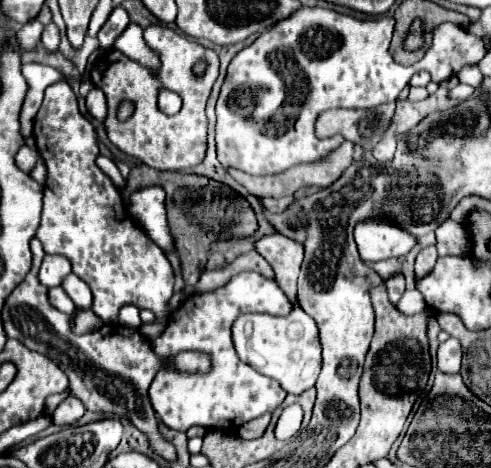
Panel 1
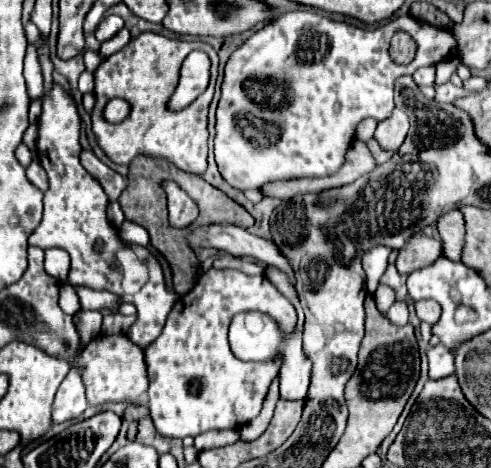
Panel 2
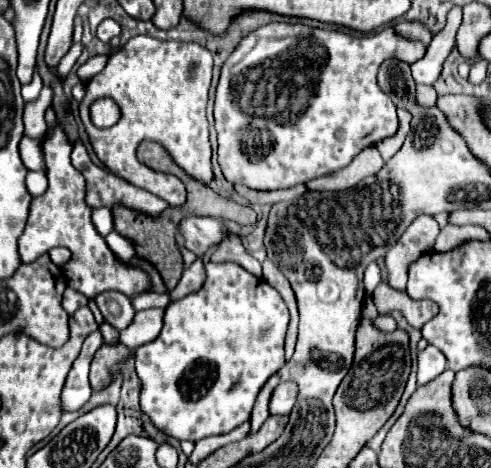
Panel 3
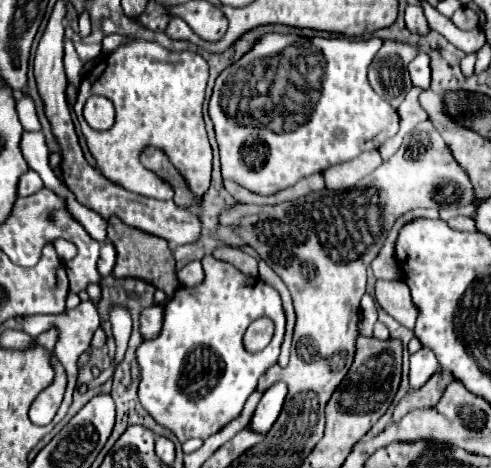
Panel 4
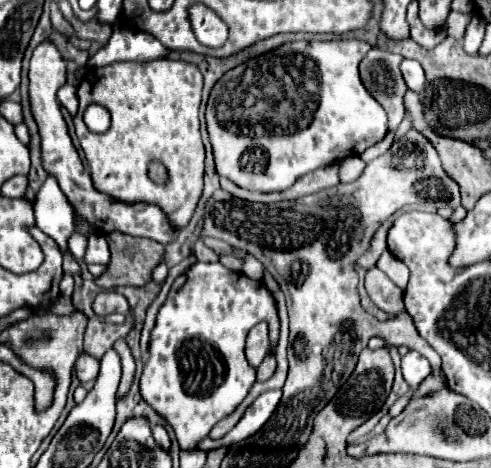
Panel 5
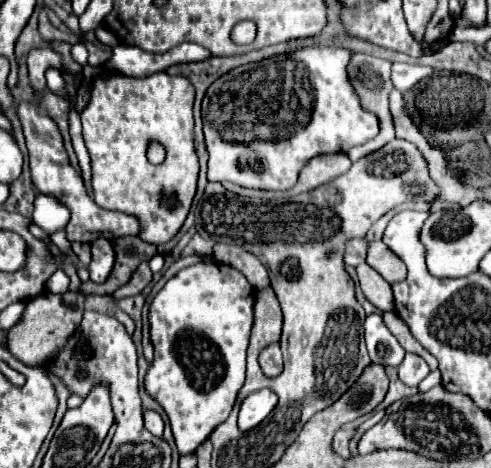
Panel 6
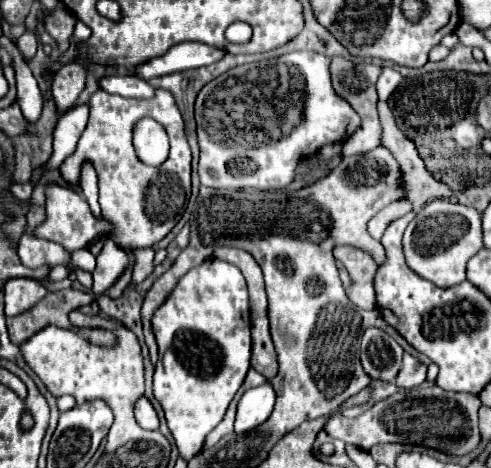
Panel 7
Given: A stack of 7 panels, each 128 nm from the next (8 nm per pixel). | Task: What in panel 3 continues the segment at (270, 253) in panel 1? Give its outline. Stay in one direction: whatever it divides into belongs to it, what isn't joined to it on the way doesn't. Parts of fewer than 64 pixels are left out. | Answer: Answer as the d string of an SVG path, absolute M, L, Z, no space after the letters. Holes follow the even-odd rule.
M198 216L184 218L182 224L180 224L180 230L186 238L186 248L192 250L198 258L204 256L204 252L210 246L220 244L226 238L226 234L230 232L222 220L218 220L218 218L198 218Z

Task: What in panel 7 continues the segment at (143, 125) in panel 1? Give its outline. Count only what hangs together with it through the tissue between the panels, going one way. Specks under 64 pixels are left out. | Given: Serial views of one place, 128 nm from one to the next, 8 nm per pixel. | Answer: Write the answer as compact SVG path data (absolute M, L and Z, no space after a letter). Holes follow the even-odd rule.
M156 90L150 100L120 98L108 92L94 92L89 101L90 120L80 136L78 148L64 160L60 172L64 182L78 186L78 170L84 160L92 160L98 172L100 186L100 208L102 216L114 224L112 238L118 246L150 248L160 242L182 218L186 202L190 198L190 174L192 174L192 152L184 132L184 118L176 106L172 92ZM150 116L166 128L170 138L170 158L160 166L146 166L134 150L132 132L140 118ZM152 182L152 210L146 210L146 192Z

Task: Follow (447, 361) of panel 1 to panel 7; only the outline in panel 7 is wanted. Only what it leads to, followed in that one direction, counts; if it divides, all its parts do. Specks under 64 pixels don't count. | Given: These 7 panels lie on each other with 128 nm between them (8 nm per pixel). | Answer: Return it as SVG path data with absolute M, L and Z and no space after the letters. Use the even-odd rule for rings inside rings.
M404 354L404 364L396 376L396 384L402 388L416 388L426 380L426 364L410 354Z

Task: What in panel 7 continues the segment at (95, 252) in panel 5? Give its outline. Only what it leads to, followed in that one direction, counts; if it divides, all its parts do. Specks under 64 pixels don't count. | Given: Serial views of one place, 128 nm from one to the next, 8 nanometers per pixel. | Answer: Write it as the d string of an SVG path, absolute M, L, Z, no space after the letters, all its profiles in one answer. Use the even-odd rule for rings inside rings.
M108 238L104 242L104 248L100 250L100 254L96 256L96 268L92 272L92 276L94 276L92 292L96 292L96 294L106 292L120 278L120 274L126 270L126 266L128 266L126 252Z

